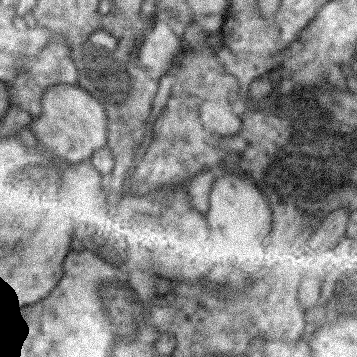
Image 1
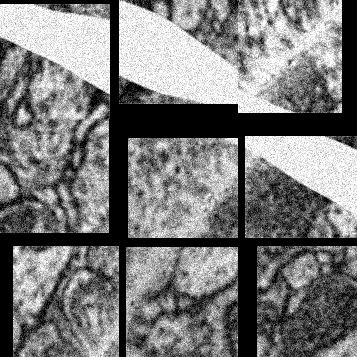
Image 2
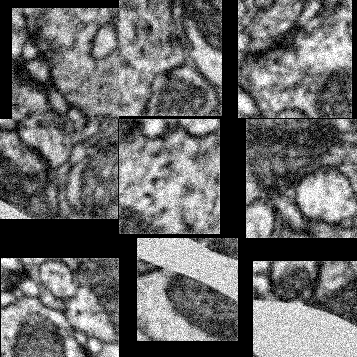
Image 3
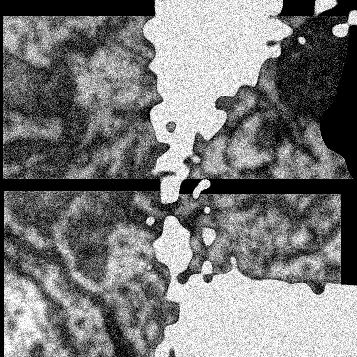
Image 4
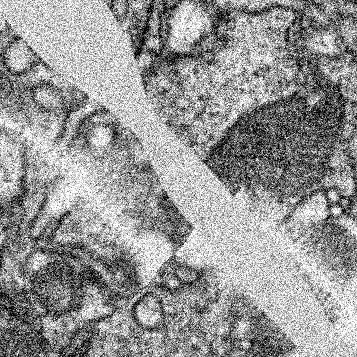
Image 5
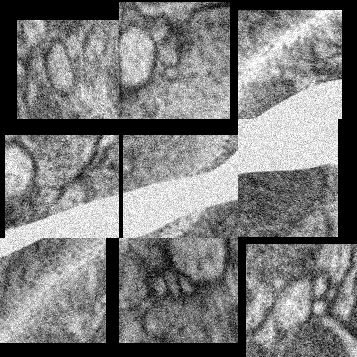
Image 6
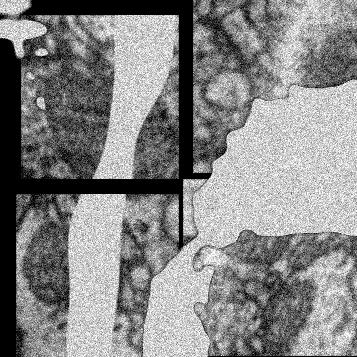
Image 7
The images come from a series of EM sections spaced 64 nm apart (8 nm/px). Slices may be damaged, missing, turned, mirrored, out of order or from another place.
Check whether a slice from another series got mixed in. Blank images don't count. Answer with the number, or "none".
4

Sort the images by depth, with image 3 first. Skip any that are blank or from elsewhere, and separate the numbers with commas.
3, 2, 6, 5, 7, 1

